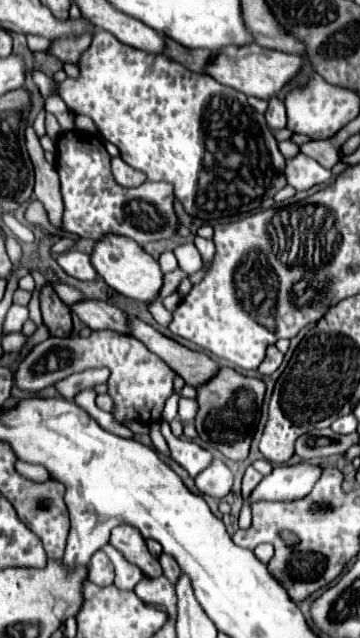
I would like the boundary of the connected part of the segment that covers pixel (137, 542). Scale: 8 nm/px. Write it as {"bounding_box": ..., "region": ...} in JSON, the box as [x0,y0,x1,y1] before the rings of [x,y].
{"bounding_box":[110,523,162,577],"region":[[[128,523],[114,527],[110,533],[110,545],[114,545],[130,563],[138,565],[146,577],[162,575],[162,567],[160,567],[158,559],[148,551],[144,537],[140,535],[140,531],[136,527],[132,527]]]}

